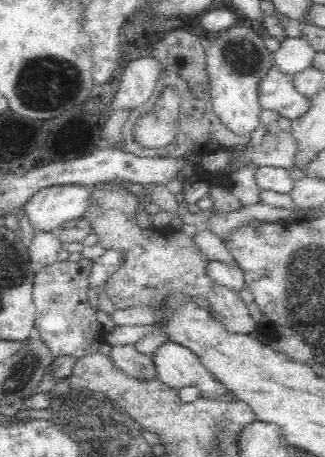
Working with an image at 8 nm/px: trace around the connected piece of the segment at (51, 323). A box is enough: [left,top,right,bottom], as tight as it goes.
[32,259,106,357]

